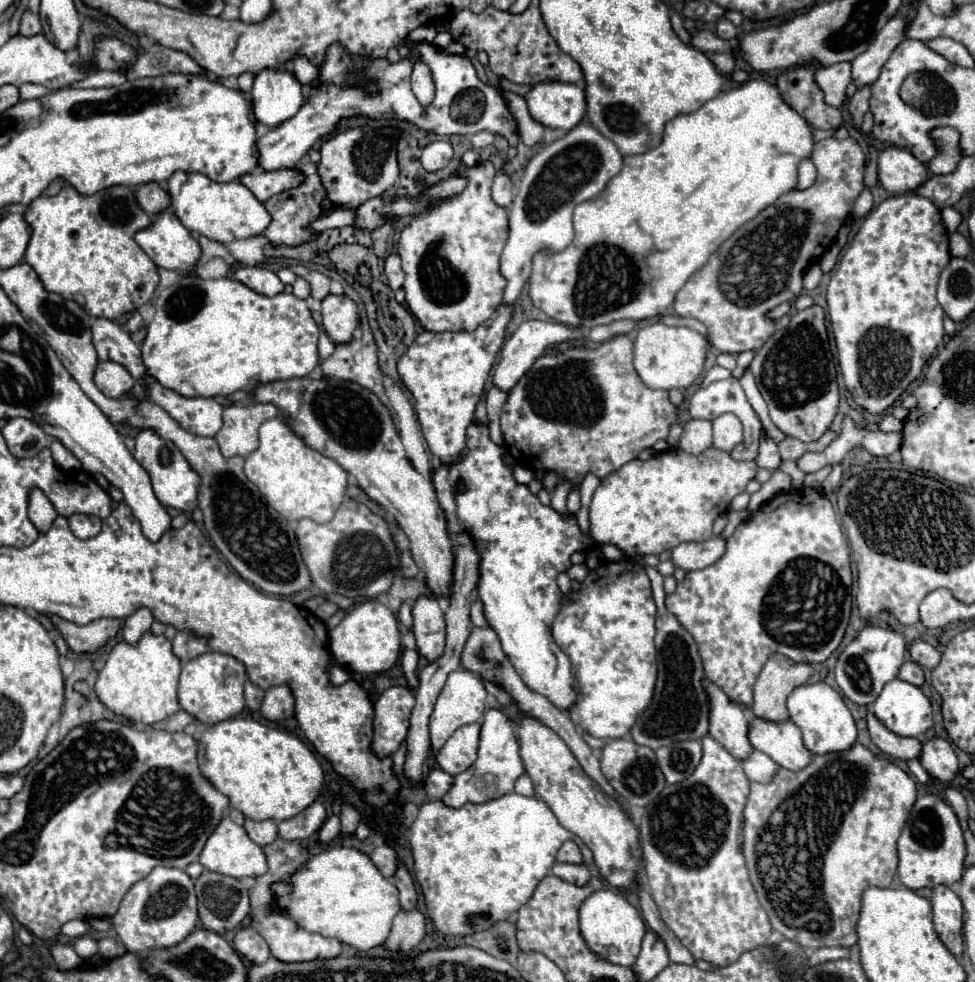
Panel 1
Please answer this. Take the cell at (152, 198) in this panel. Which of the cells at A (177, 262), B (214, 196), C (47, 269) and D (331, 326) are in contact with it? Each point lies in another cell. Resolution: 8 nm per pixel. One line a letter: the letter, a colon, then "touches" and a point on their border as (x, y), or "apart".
A: touches (161, 211)
B: touches (168, 195)
C: touches (140, 206)
D: apart

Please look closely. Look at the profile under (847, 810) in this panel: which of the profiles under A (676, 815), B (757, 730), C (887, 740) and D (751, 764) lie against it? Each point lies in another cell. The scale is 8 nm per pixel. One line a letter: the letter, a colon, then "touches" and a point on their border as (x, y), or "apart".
A: touches (746, 866)
B: touches (799, 769)
C: touches (890, 758)
D: touches (766, 780)

